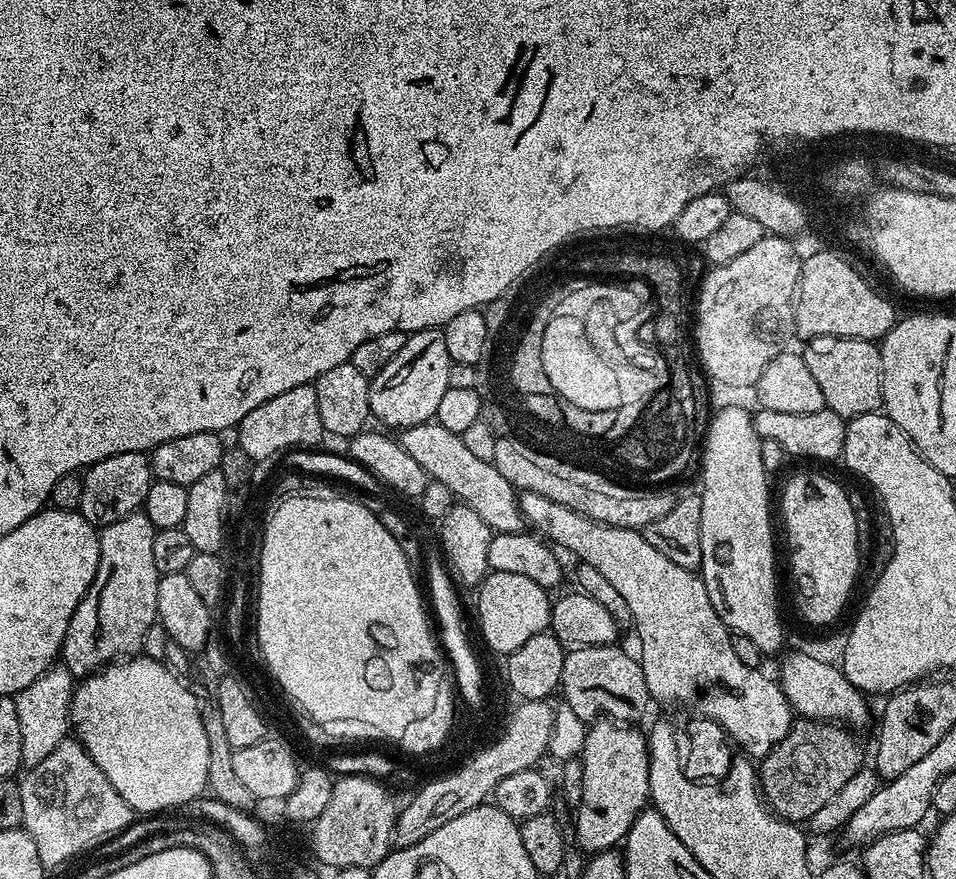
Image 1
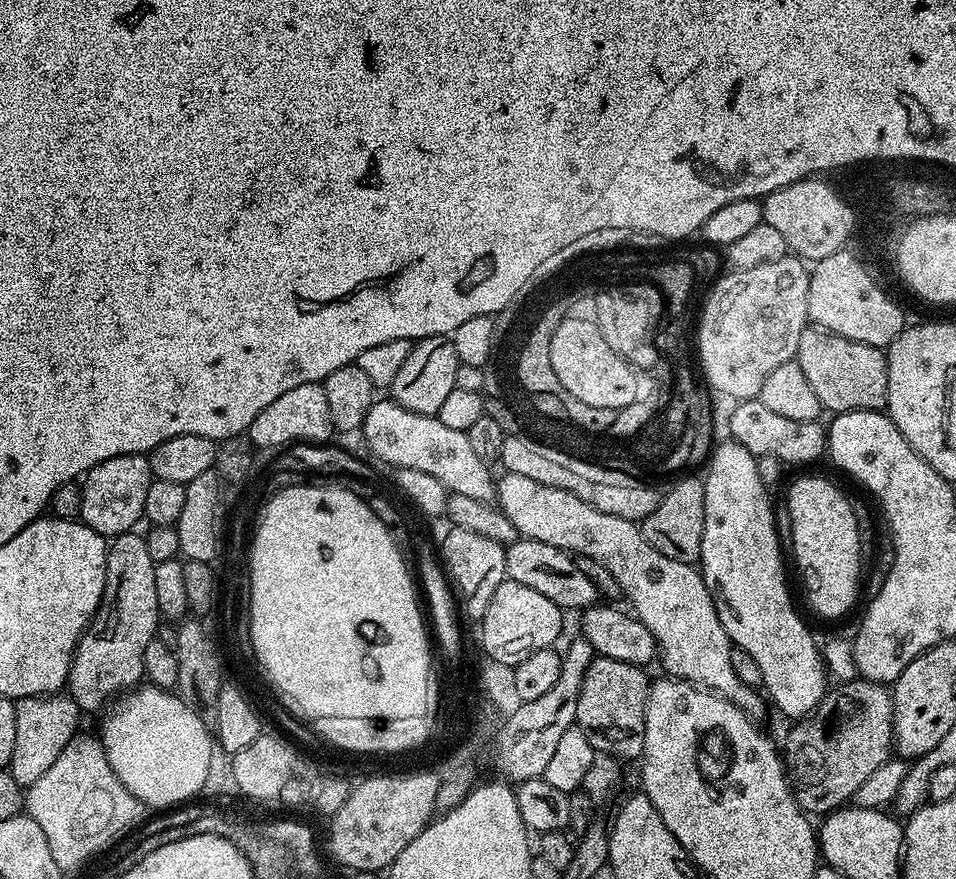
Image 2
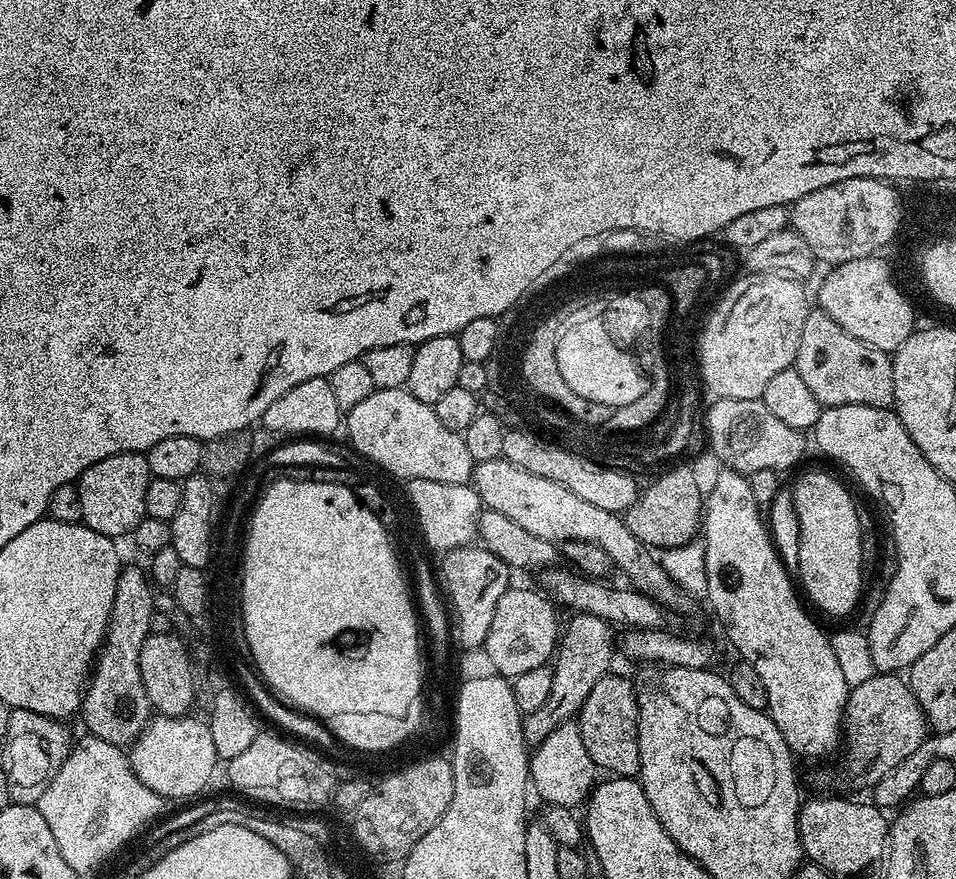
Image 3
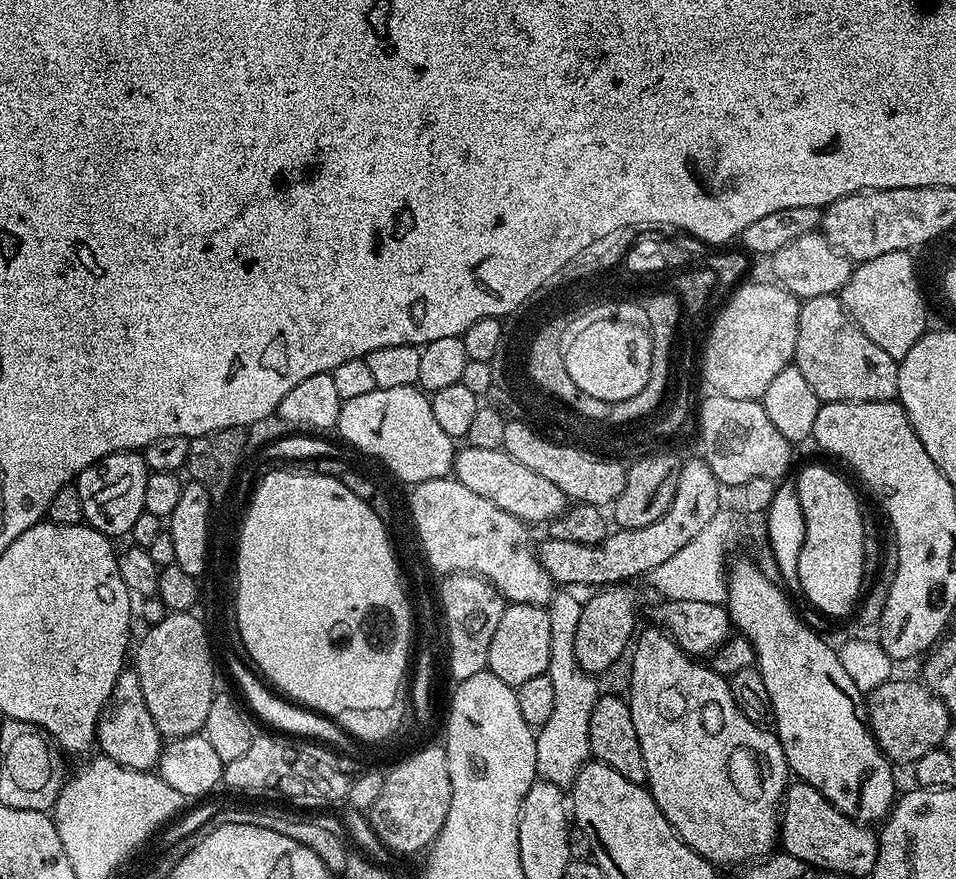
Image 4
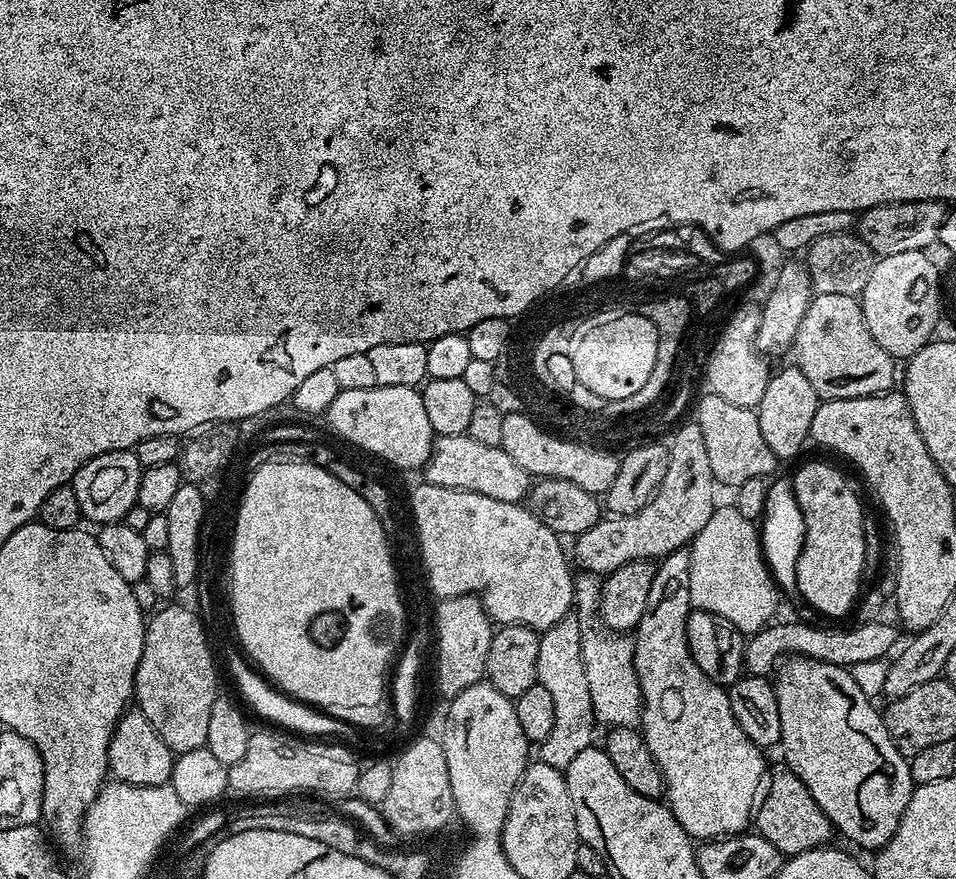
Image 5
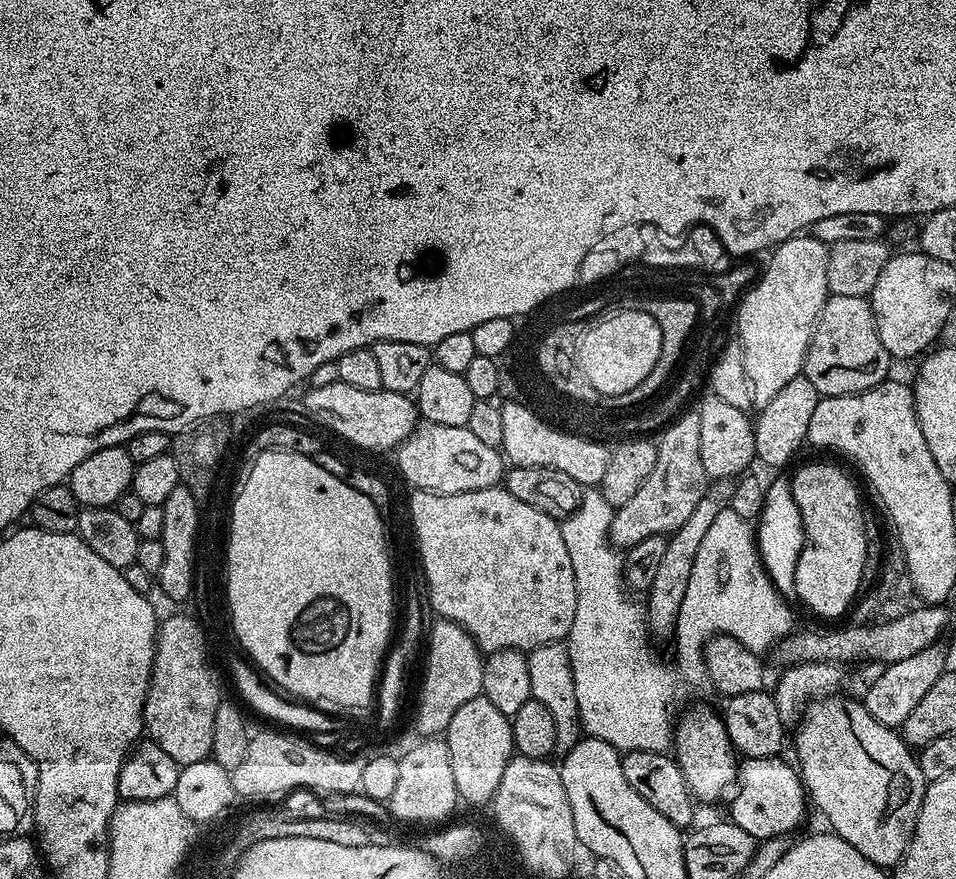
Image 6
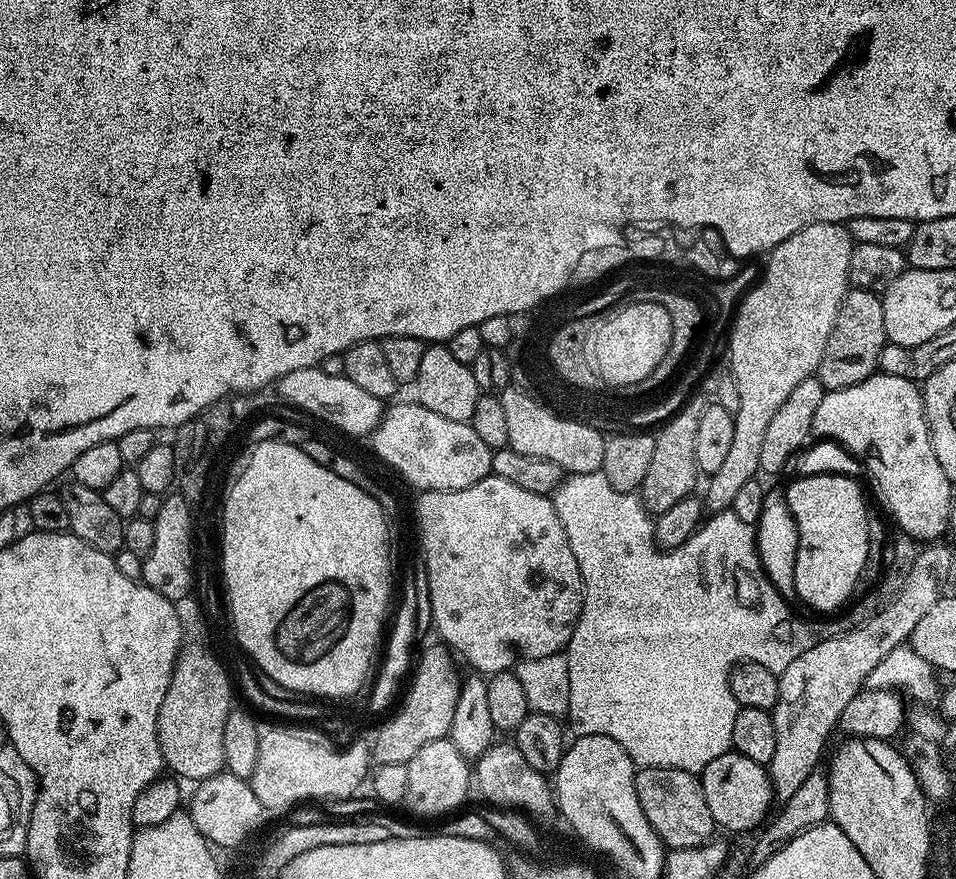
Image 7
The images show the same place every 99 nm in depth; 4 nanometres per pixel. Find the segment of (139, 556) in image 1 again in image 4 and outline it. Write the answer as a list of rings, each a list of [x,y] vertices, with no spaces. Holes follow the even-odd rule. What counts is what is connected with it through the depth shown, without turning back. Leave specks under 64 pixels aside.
[[[134,670],[121,672],[108,705],[96,723],[95,743],[98,748],[100,744],[102,755],[118,762],[118,766],[151,772],[159,765],[162,737],[158,726],[154,726],[154,718],[150,718],[150,710],[146,710],[146,698],[142,698],[142,682],[138,682],[138,674]]]

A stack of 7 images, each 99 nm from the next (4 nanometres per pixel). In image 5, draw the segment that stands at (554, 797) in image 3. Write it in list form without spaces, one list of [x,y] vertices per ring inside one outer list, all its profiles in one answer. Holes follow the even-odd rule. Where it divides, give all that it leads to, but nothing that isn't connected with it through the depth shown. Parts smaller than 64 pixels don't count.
[[[569,614],[554,622],[554,626],[539,633],[536,678],[538,683],[546,686],[546,691],[550,693],[554,702],[554,727],[550,729],[550,738],[546,738],[538,746],[538,760],[541,764],[561,770],[567,770],[570,762],[574,762],[574,758],[578,758],[582,750],[593,747],[592,731],[598,728],[592,714],[589,687],[586,686],[581,631],[579,619]]]

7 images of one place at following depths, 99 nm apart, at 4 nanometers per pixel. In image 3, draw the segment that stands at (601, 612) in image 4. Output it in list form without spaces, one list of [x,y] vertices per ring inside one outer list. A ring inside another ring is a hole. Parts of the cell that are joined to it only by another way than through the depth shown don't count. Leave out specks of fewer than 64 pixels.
[[[577,612],[569,615],[568,625],[563,625],[558,636],[558,643],[554,653],[554,663],[551,665],[554,682],[550,686],[550,698],[546,698],[543,706],[538,710],[527,713],[523,717],[525,745],[541,744],[554,732],[559,724],[567,724],[579,713],[586,702],[590,690],[603,676],[609,675],[612,664],[612,648],[614,652],[613,625],[601,616],[589,612]]]

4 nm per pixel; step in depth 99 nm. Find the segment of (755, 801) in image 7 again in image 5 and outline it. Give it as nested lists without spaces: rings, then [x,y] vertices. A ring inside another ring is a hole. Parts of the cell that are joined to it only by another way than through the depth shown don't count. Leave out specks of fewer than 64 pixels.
[[[786,766],[781,767],[781,772],[774,773],[772,781],[770,780],[771,776],[754,812],[755,831],[764,836],[766,842],[778,846],[778,850],[785,858],[827,845],[831,841],[828,839],[834,836],[832,823],[830,818],[826,818],[818,802],[814,802],[810,790],[806,790],[803,782]]]

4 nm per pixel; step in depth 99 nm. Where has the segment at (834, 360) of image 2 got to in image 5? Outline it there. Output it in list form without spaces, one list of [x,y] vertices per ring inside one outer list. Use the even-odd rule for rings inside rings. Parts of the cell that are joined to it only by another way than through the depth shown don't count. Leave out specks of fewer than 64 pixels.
[[[815,293],[808,304],[806,314],[802,314],[802,322],[798,322],[798,330],[792,339],[790,356],[793,356],[794,366],[806,374],[810,386],[820,395],[821,401],[825,400],[849,400],[850,398],[866,398],[867,396],[879,396],[880,393],[889,391],[892,384],[897,383],[897,361],[878,342],[874,342],[874,334],[866,327],[866,318],[862,314],[862,306],[859,299],[846,294],[822,294]]]

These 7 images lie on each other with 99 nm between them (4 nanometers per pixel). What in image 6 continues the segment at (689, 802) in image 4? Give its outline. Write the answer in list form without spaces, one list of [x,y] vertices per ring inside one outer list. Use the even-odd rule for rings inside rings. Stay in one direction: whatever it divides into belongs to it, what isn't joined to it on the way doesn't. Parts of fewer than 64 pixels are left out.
[[[718,480],[709,483],[708,495],[698,502],[694,514],[686,518],[686,522],[677,532],[668,536],[666,554],[658,562],[658,571],[654,573],[654,582],[646,593],[646,615],[648,630],[653,637],[671,637],[676,630],[676,619],[682,610],[682,598],[686,598],[686,586],[690,586],[690,570],[694,570],[694,558],[698,558],[698,546],[702,546],[702,538],[710,531],[710,525],[722,510],[729,507],[734,494],[732,480]],[[692,708],[682,716],[674,724],[676,765],[680,767],[682,778],[686,778],[686,786],[697,801],[716,800],[724,791],[727,793],[738,779],[738,760],[727,734],[724,717],[720,714],[715,716],[708,708]]]

